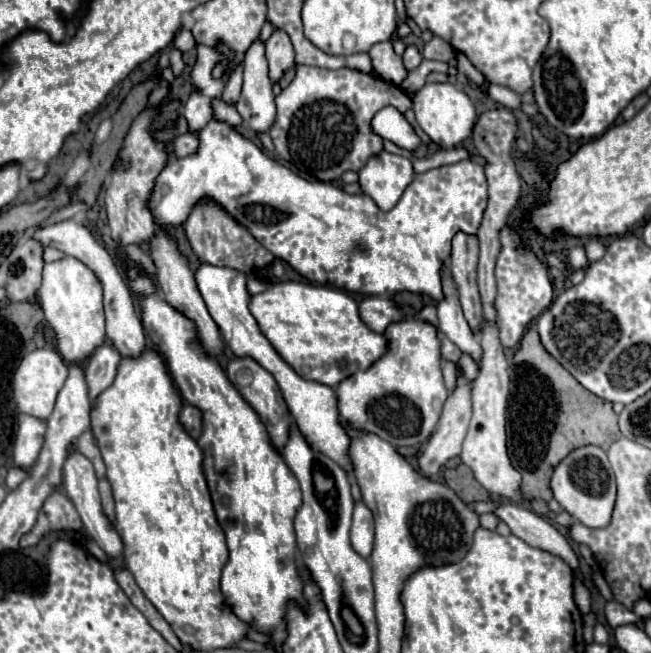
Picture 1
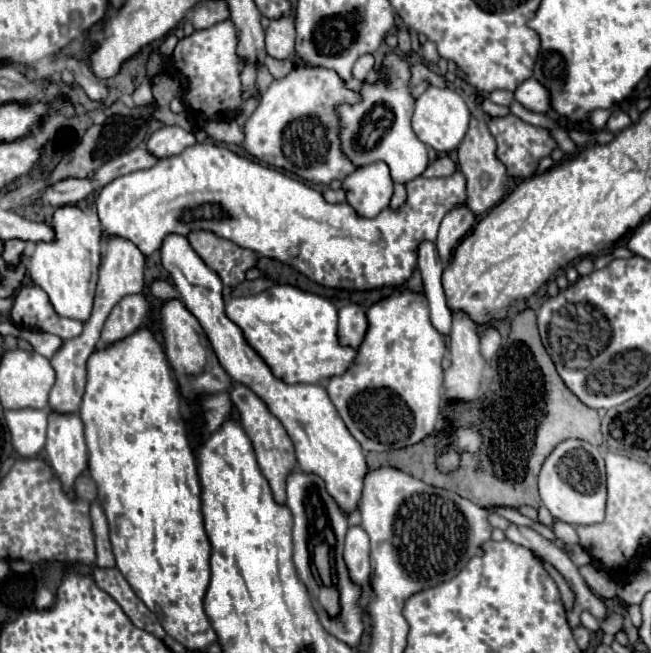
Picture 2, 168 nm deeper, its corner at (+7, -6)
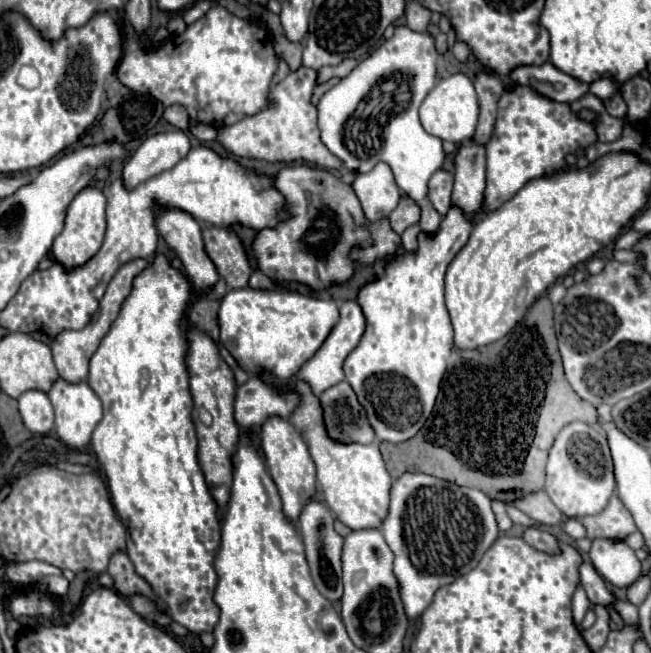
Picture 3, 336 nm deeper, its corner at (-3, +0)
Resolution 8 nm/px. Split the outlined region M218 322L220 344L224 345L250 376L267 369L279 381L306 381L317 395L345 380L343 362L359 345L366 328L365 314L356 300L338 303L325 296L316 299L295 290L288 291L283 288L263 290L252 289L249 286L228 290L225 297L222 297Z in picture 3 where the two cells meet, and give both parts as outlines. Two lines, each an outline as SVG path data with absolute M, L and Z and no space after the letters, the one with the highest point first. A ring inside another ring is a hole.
M283 288L232 289L222 297L218 311L220 344L250 376L267 369L279 381L290 381L318 353L339 317L339 303L325 296L316 299Z
M347 300L339 303L339 306L339 321L334 329L331 330L330 337L327 337L318 353L315 353L314 357L311 357L311 360L307 361L307 363L303 365L303 368L290 380L290 382L294 382L295 380L306 381L317 395L321 395L321 393L327 391L327 389L330 389L333 385L337 385L345 380L342 369L343 362L347 356L349 356L349 353L359 345L361 337L363 337L365 333L366 319L359 302L356 300Z

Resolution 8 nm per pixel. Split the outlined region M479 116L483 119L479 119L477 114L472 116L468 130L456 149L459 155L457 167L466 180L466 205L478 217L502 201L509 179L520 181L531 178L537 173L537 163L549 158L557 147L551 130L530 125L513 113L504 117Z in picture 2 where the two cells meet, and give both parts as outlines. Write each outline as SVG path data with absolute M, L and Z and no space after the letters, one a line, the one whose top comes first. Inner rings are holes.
M509 113L504 117L487 117L488 129L497 142L497 159L505 165L506 173L509 179L514 178L517 181L531 178L537 173L537 163L541 159L549 158L553 149L557 147L551 130L545 127L536 127L515 117Z
M477 114L472 116L468 130L456 149L459 155L457 167L466 180L466 205L478 217L486 214L489 210L492 210L492 207L497 206L502 201L509 183L505 165L497 159L497 142L489 132L487 117L479 116L483 119L479 119Z

